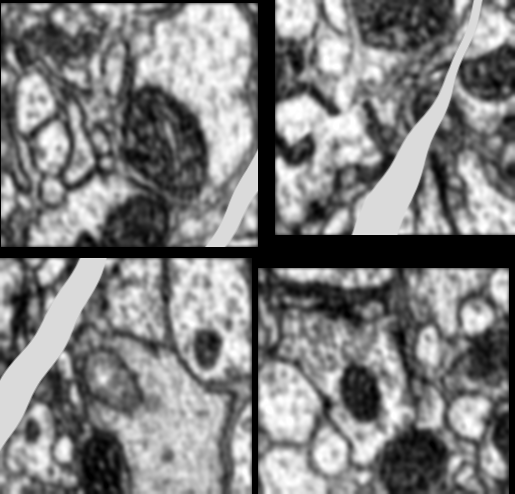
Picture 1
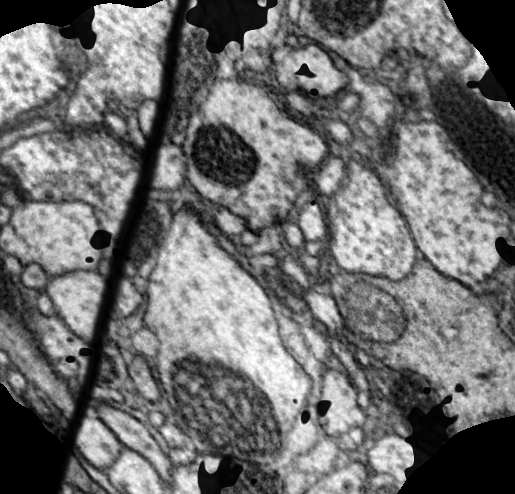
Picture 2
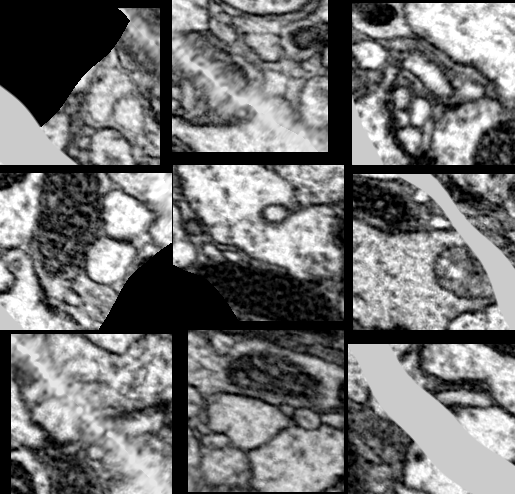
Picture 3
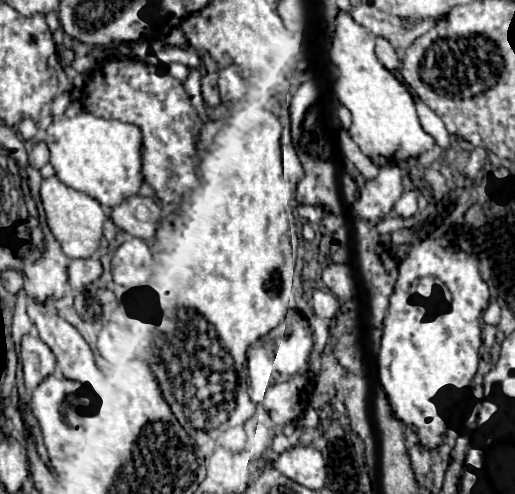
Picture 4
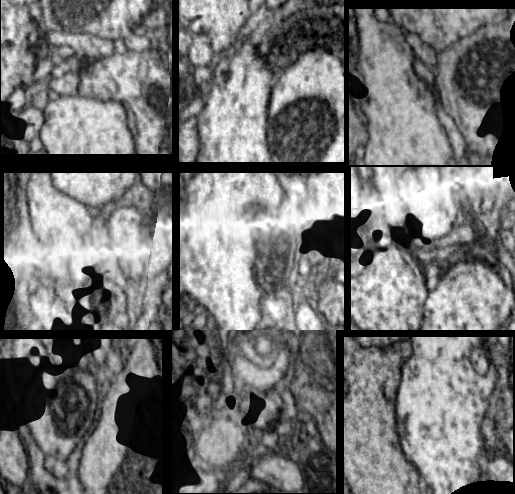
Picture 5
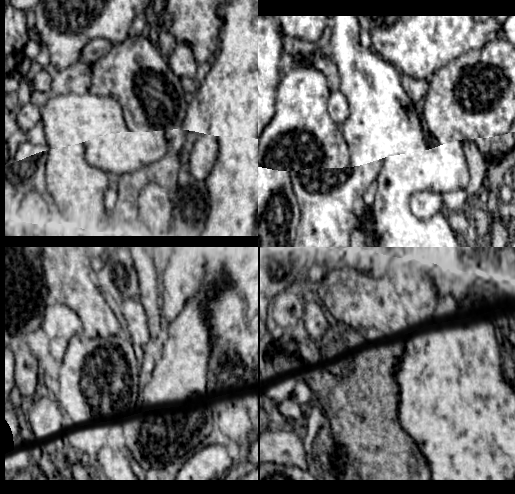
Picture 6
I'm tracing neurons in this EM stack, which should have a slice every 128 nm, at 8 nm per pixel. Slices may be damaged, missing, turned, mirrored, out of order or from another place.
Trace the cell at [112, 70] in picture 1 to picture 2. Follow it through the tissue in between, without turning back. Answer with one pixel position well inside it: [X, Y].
[139, 370]

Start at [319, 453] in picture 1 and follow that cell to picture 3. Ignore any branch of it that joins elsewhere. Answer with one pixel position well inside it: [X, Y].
[229, 465]

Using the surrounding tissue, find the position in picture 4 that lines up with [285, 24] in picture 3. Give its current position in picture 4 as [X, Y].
[87, 335]

